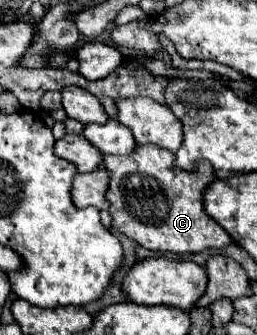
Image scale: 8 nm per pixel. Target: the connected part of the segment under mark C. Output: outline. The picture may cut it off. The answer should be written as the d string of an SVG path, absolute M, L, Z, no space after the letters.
M137 145L131 155L103 155L103 169L109 171L109 189L105 193L111 203L109 215L113 217L111 227L127 235L145 249L171 251L171 253L201 253L205 249L223 249L231 243L229 233L221 229L205 211L203 211L203 191L209 181L215 179L209 161L197 161L195 171L183 171L173 165L173 153L157 145Z

